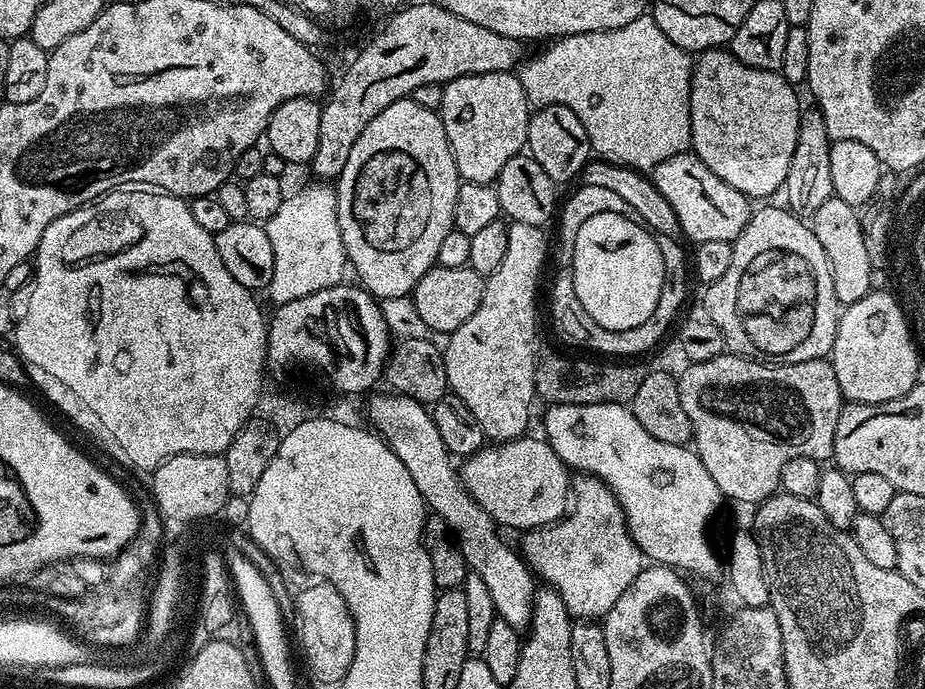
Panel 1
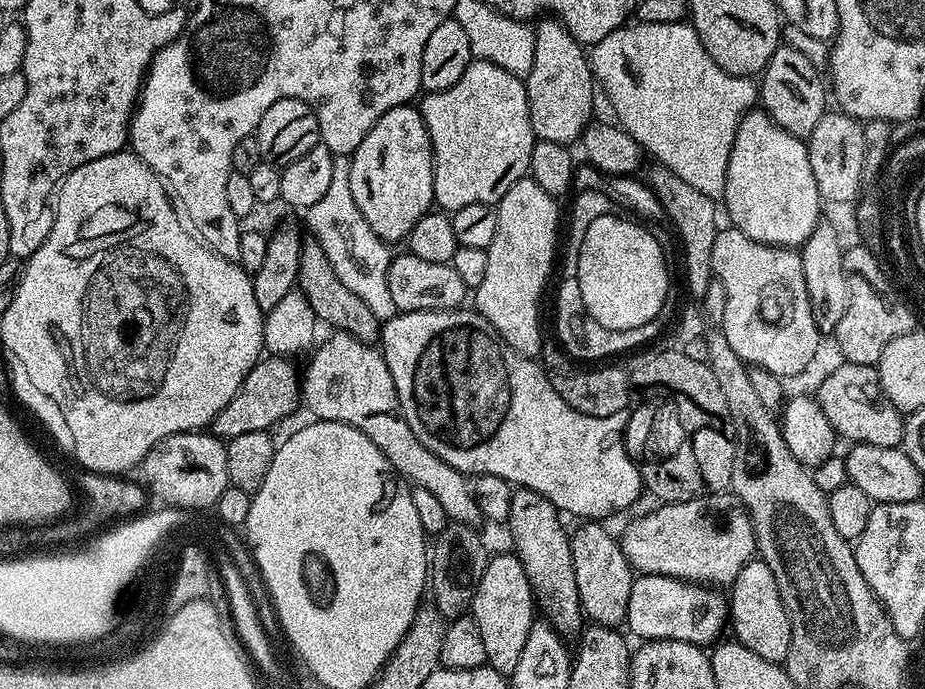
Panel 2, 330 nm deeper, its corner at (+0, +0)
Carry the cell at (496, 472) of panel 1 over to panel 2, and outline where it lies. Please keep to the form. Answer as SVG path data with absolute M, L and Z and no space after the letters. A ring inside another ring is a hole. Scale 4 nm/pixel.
M704 494L677 504L661 503L660 508L640 516L619 537L628 565L637 573L672 576L705 586L731 586L738 570L753 559L756 539L748 512L731 494Z

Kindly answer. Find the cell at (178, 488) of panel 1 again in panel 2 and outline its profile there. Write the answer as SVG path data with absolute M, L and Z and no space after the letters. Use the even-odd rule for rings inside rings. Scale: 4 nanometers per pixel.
M207 431L179 432L167 436L146 453L142 461L143 483L153 497L168 506L208 510L218 502L222 490L230 487L226 470L226 444Z

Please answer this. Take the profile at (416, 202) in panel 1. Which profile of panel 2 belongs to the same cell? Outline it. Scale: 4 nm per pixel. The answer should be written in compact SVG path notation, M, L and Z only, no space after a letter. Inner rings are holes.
M403 104L394 110L386 110L382 118L362 138L362 146L351 155L350 166L350 194L354 194L354 202L358 202L358 210L362 210L362 218L370 222L370 230L378 234L385 242L392 240L403 241L410 234L410 230L418 222L418 218L425 216L433 207L434 201L434 166L432 165L432 143L420 117L419 107Z

